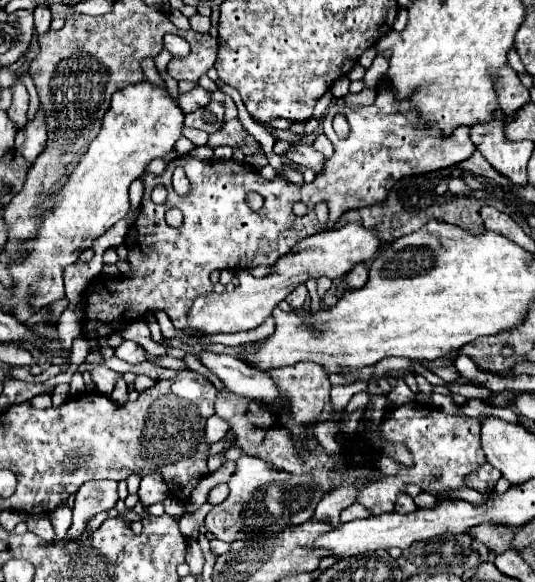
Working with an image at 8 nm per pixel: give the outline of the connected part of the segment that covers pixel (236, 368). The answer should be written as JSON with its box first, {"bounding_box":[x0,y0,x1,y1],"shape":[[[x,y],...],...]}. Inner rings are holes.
{"bounding_box":[198,351,278,403],"shape":[[[202,351],[198,359],[210,373],[220,377],[224,387],[228,387],[230,391],[264,403],[272,403],[278,399],[276,387],[266,373],[258,373],[256,369],[248,367],[246,363],[242,363],[232,355]]]}

